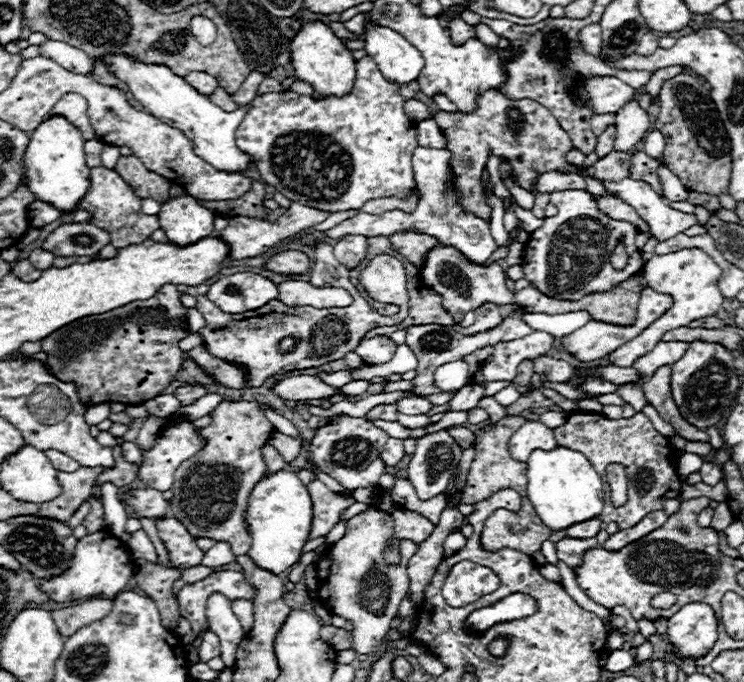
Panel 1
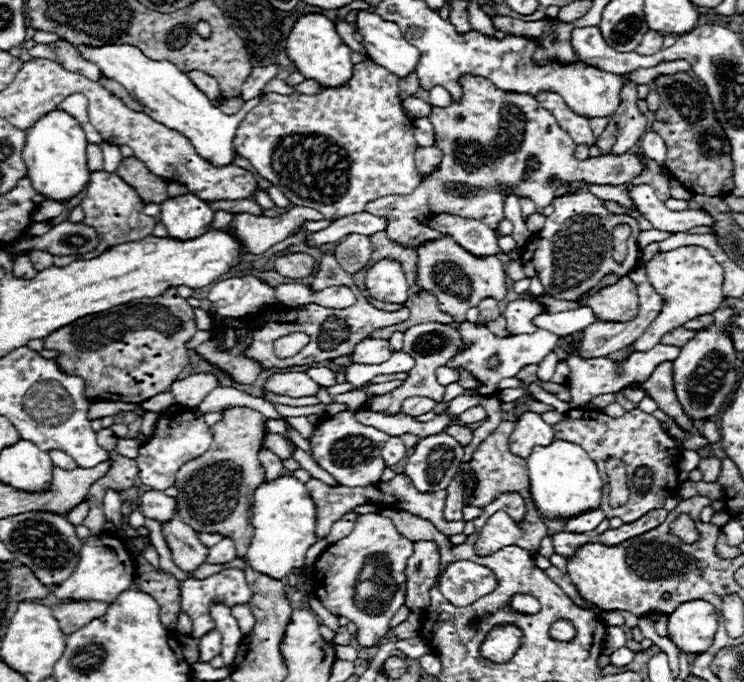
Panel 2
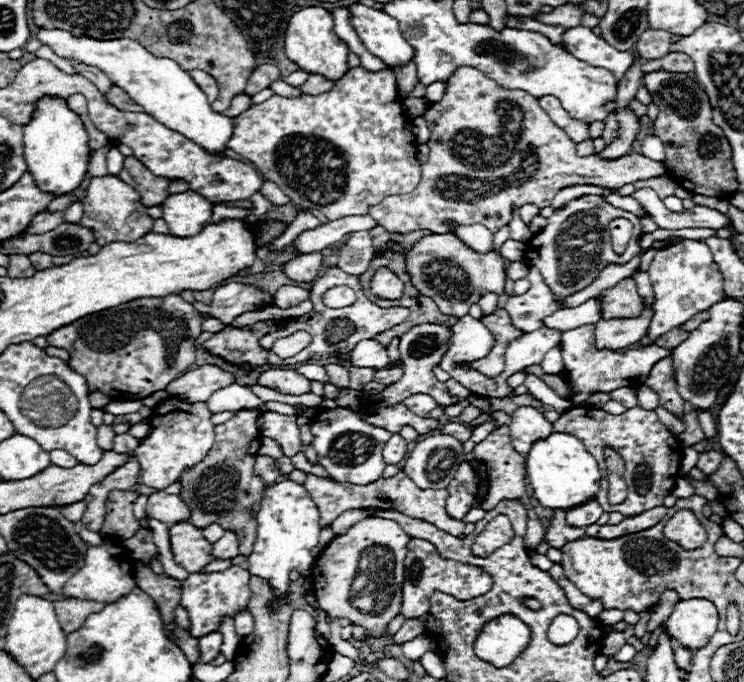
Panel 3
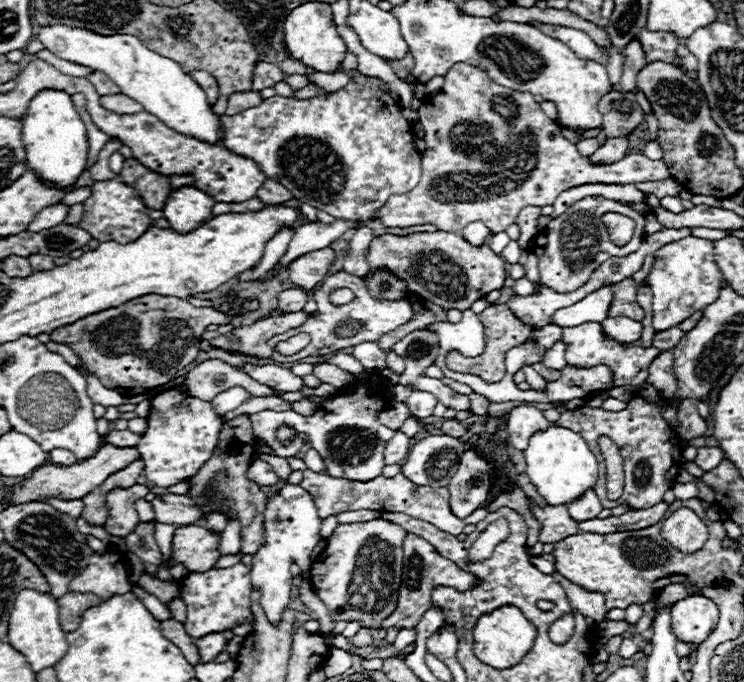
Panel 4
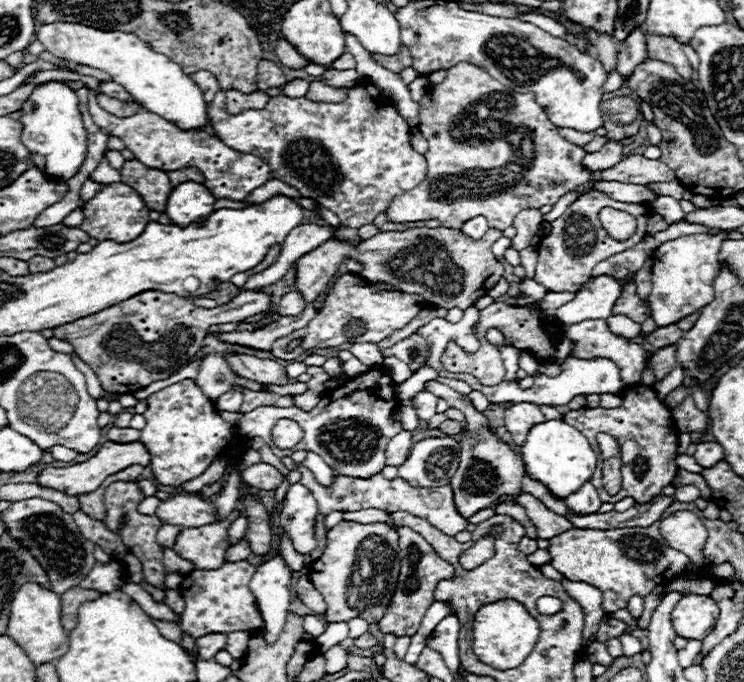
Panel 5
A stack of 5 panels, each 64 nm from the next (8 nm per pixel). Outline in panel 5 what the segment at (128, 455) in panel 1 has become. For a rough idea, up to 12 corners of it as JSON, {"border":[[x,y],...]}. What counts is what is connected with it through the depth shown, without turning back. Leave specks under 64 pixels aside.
{"border":[[116,428],[108,430],[108,440],[130,444],[140,440],[140,430]]}

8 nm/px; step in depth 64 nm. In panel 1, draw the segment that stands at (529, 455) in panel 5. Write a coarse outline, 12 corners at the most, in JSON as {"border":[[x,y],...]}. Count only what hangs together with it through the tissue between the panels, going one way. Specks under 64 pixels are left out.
{"border":[[532,452],[526,496],[550,530],[602,514],[584,454]]}

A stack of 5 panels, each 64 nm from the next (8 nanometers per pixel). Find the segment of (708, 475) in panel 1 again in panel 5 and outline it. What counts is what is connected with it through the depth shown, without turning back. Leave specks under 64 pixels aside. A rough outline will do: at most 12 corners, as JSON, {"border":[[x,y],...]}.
{"border":[[718,442],[696,446],[694,458],[702,468],[724,460]]}

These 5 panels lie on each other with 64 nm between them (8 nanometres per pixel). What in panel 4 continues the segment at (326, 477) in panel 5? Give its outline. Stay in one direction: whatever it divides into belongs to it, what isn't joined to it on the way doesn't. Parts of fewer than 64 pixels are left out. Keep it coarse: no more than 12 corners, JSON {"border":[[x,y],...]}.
{"border":[[308,450],[304,462],[314,472],[324,472],[324,462],[316,450]]}

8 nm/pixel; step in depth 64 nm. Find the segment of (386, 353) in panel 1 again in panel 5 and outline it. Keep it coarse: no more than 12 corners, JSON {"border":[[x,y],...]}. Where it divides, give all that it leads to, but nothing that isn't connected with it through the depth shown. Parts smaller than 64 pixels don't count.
{"border":[[374,342],[352,344],[350,352],[368,368],[382,366]]}

